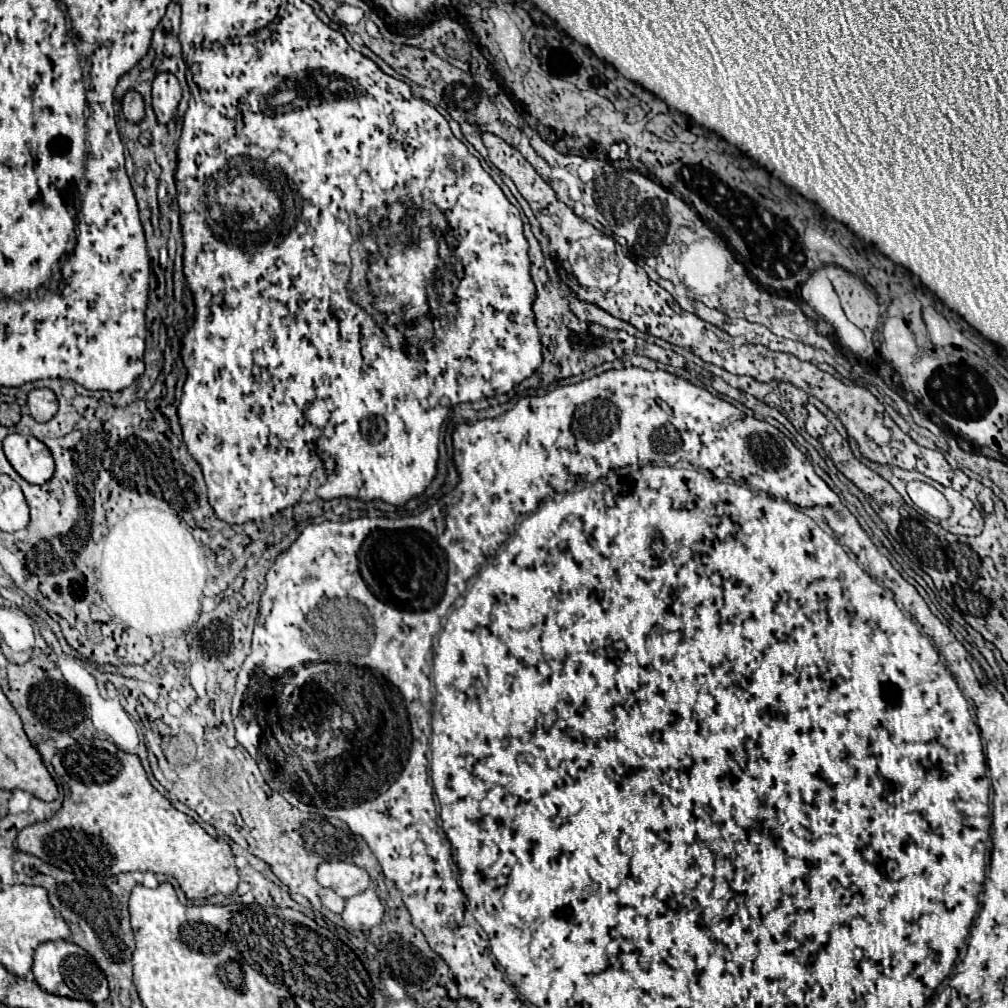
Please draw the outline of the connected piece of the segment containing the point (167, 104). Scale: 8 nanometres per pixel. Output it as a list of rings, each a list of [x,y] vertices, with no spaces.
[[[161,72],[153,80],[153,110],[161,124],[167,124],[181,100],[181,86],[171,72]]]

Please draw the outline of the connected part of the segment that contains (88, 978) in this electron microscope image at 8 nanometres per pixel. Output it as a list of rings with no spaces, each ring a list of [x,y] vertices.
[[[59,940],[59,942],[41,944],[35,952],[33,974],[35,974],[35,982],[49,994],[67,996],[67,998],[75,998],[75,1000],[89,1000],[93,1004],[103,1002],[109,996],[109,986],[107,986],[105,974],[101,972],[99,966],[95,966],[93,958],[73,942]]]

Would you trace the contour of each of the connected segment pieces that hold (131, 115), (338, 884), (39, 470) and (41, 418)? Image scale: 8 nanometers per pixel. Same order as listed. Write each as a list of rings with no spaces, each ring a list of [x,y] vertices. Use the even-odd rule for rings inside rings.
[[[129,90],[123,98],[123,116],[127,118],[127,122],[141,122],[143,116],[145,116],[145,110],[143,110],[143,98],[139,92],[135,90]]]
[[[345,862],[321,864],[317,870],[317,882],[325,888],[335,890],[341,898],[351,898],[371,888],[369,874],[363,868]]]
[[[29,432],[9,434],[3,450],[15,472],[29,484],[45,484],[55,472],[55,460],[49,448]]]
[[[49,388],[31,390],[27,406],[37,422],[49,422],[57,414],[57,396]]]

